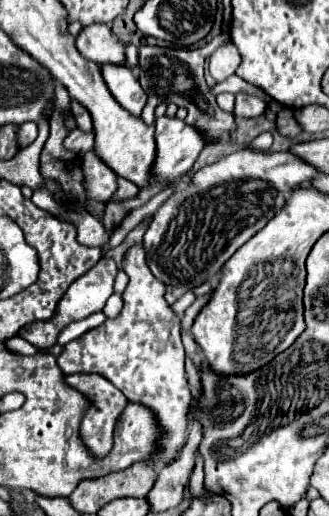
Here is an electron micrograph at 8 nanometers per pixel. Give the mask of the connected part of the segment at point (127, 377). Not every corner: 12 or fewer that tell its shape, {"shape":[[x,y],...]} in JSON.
{"shape":[[132,246],[122,312],[58,356],[98,372],[160,426],[146,460],[168,466],[192,396],[180,316]]}

